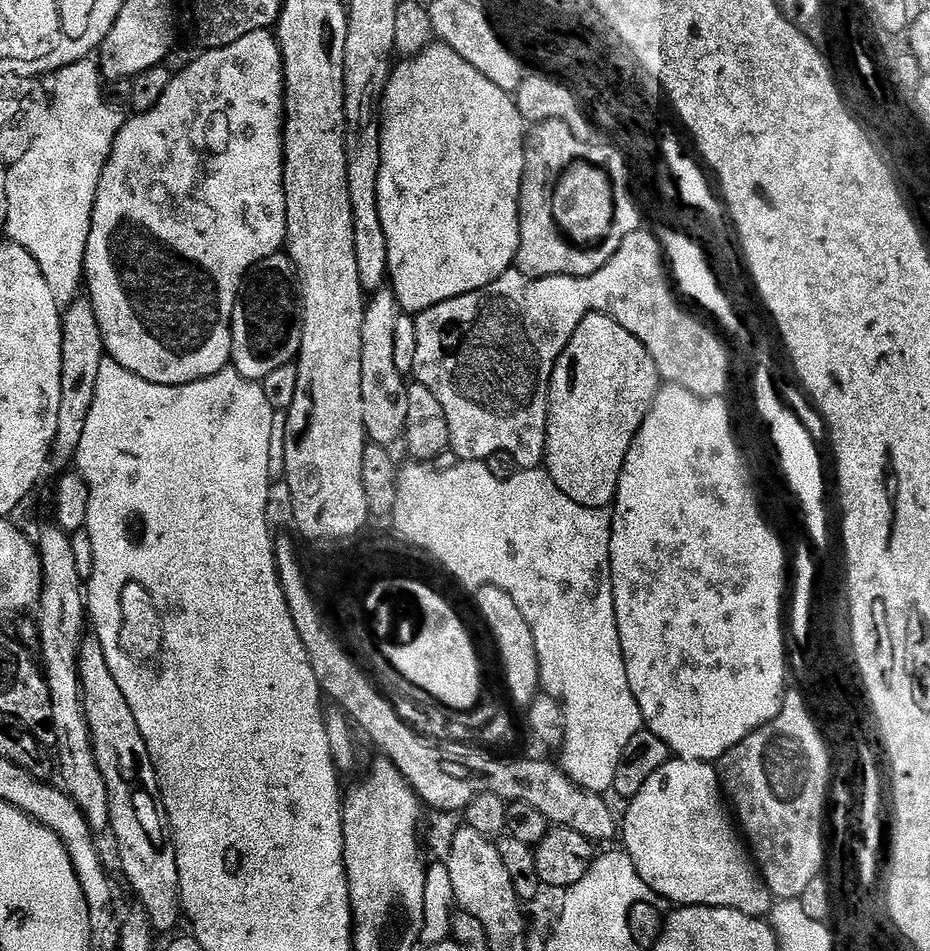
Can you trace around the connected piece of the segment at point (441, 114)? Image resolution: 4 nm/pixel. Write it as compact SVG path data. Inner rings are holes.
M432 42L416 56L401 59L393 67L388 85L384 87L384 98L380 102L378 113L380 129L380 165L378 166L378 218L382 218L382 230L386 236L386 254L388 255L388 275L392 293L400 304L404 314L419 314L446 302L450 298L458 298L462 294L470 294L474 290L482 290L482 286L490 286L502 274L506 274L516 263L518 254L518 198L524 173L524 138L526 122L518 110L515 99L503 92L490 78L486 78L466 58L462 58L450 46Z

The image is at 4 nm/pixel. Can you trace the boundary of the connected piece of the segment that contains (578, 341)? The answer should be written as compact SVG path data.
M592 312L578 322L578 330L574 330L566 350L562 350L556 360L548 387L548 429L543 463L554 484L572 502L587 509L600 509L608 508L615 501L626 454L661 387L660 371L654 358L650 358L646 346L642 346L626 326L618 326L614 318L600 312Z

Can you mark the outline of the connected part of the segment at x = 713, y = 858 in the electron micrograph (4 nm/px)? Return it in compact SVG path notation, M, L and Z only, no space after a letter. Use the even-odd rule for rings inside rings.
M669 758L664 766L650 775L650 778L646 780L640 792L629 799L626 806L628 806L628 809L625 810L624 816L622 812L622 840L624 836L624 844L622 844L623 851L627 852L629 858L634 862L634 866L638 870L642 882L646 882L646 886L650 886L654 889L665 902L672 903L673 900L673 905L676 906L697 904L698 906L710 906L711 908L729 908L730 910L738 910L742 914L750 914L751 916L759 916L761 918L767 917L769 913L771 913L774 903L772 891L766 886L764 877L760 875L760 869L756 867L753 857L750 855L749 849L742 839L741 833L738 831L737 825L730 815L729 805L722 795L719 771L717 771L711 763L702 760Z

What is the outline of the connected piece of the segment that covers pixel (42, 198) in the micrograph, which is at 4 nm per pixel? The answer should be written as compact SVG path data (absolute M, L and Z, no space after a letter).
M85 58L77 64L68 64L57 70L51 80L48 117L45 118L40 133L34 138L30 150L26 150L23 158L8 168L8 217L2 228L3 231L8 231L7 239L11 243L30 250L32 257L38 261L46 278L46 286L50 286L50 294L54 294L57 304L69 306L77 301L85 283L84 259L98 182L126 116L125 113L115 112L104 101L104 92L100 89L100 65L95 59Z

